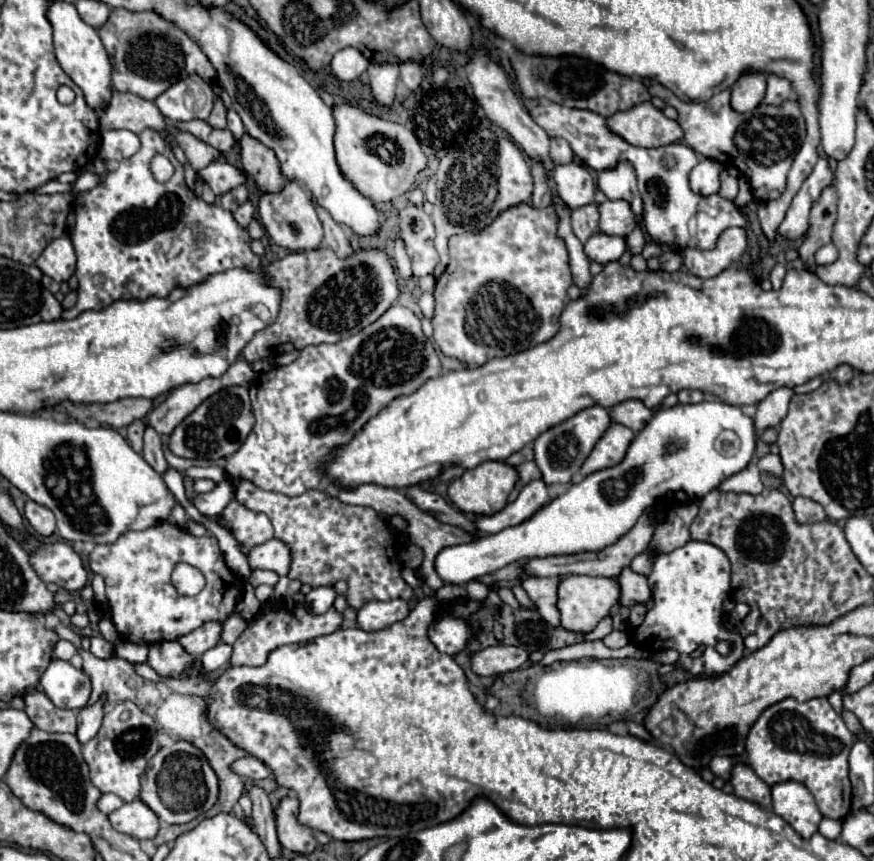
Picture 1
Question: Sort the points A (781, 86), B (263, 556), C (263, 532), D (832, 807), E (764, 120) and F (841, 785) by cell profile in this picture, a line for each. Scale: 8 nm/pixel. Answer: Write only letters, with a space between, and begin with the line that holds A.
A
B
C
D F
E

